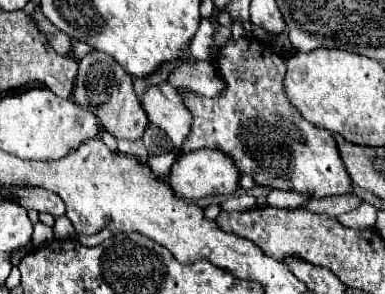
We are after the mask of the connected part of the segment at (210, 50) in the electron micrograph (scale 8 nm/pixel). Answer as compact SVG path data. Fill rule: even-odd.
M202 18L199 29L193 38L190 51L195 60L211 60L216 57L216 45L213 40L214 27L207 18Z

